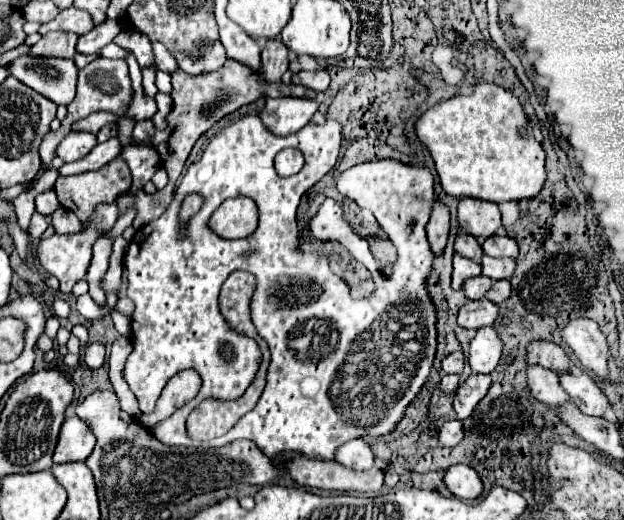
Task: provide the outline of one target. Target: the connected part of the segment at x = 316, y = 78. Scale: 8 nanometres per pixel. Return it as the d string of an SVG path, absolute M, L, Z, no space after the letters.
M323 68L313 70L313 72L301 70L301 72L293 74L293 84L303 84L303 86L313 88L317 92L325 92L327 86L329 86L329 82L331 82L331 78L329 78L327 70L323 70Z

